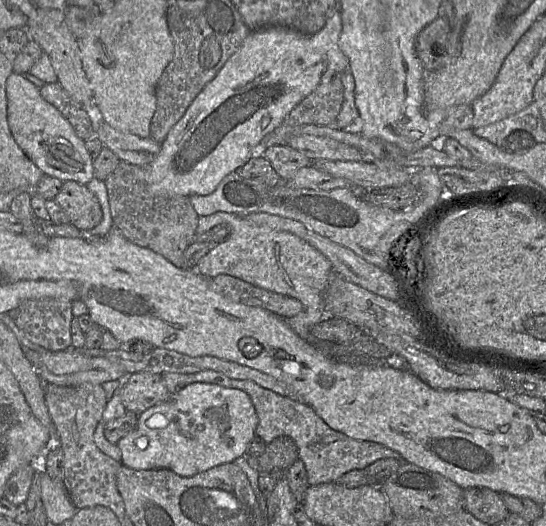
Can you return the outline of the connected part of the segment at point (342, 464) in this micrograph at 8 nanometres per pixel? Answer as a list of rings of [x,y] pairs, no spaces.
[[[211,370],[191,374],[166,373],[161,375],[170,394],[175,394],[193,383],[215,384],[246,392],[250,396],[258,416],[256,436],[261,438],[265,444],[269,444],[281,436],[292,438],[298,447],[299,460],[305,465],[309,485],[335,482],[349,471],[365,469],[379,459],[394,458],[401,465],[407,463],[399,453],[379,443],[354,440],[333,430],[310,406],[265,389],[251,380],[232,379]]]

